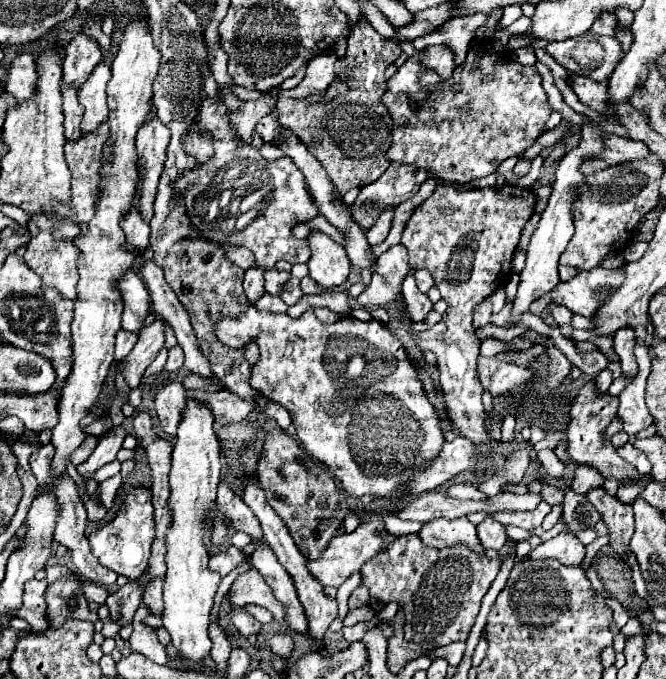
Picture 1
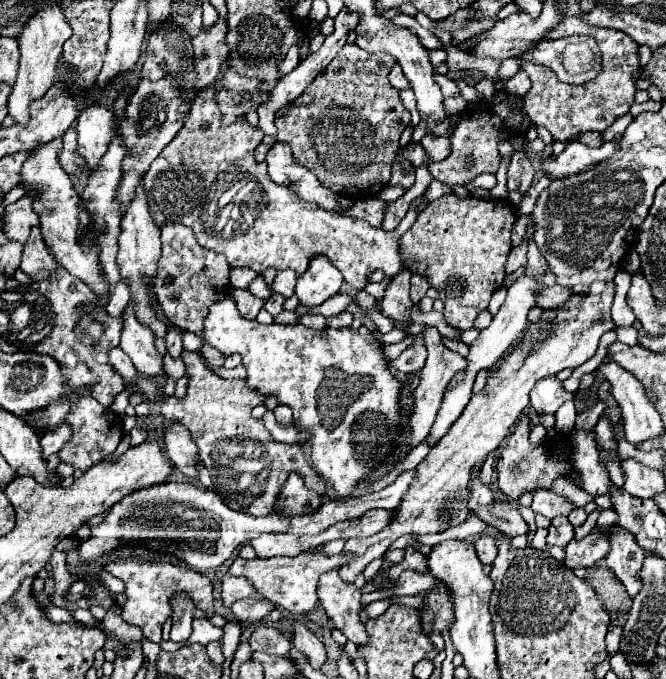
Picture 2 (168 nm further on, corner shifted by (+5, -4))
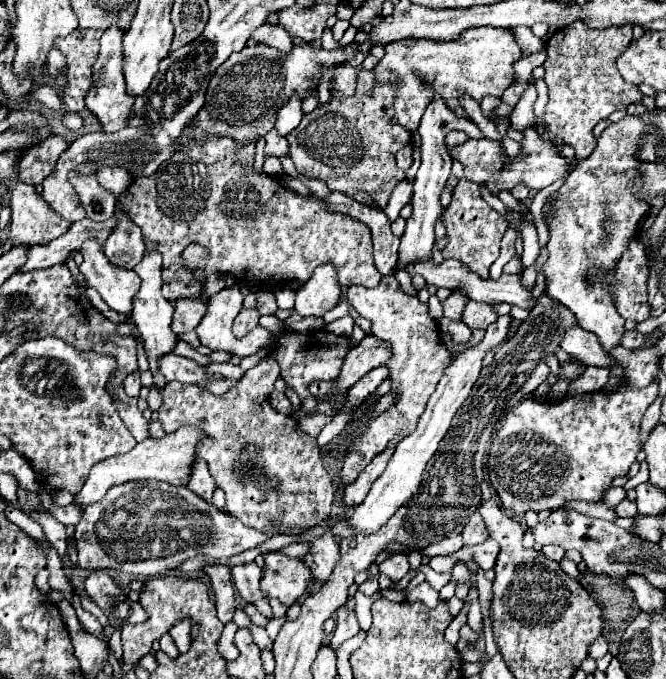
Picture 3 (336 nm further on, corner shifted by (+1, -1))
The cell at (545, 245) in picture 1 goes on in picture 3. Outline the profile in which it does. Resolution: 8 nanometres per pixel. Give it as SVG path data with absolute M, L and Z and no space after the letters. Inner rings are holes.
M501 315L495 323L491 323L485 331L485 339L473 347L473 349L467 349L465 353L459 353L455 357L455 361L445 369L445 375L441 377L441 381L437 383L437 389L435 393L429 397L429 403L427 403L427 409L425 413L421 415L419 419L419 425L415 429L415 433L411 433L409 437L405 437L397 447L395 447L395 453L391 455L385 471L377 477L377 481L373 483L369 495L365 497L365 501L353 511L351 517L347 517L349 525L353 527L353 535L369 535L373 531L379 531L379 527L389 521L389 517L403 505L407 503L407 499L411 499L419 485L421 485L421 479L423 479L423 471L429 463L429 459L435 455L437 451L437 445L439 441L445 437L445 433L449 431L451 427L451 419L455 417L457 409L463 405L463 401L469 397L471 393L471 387L475 385L477 377L479 377L479 371L481 371L481 361L485 357L485 353L497 345L501 345L505 339L507 339L507 329L509 329L509 323L511 323L511 317L509 315Z

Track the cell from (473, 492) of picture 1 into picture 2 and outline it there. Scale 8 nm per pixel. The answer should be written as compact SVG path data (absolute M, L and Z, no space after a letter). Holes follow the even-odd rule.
M495 500L493 506L479 506L477 510L473 510L473 514L479 516L481 520L485 520L487 524L495 526L497 530L505 532L507 536L527 534L527 522L521 518L521 514L513 502Z

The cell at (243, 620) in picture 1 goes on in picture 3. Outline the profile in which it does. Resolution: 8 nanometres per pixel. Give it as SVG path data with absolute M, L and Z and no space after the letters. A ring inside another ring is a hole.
M245 563L245 565L235 565L231 567L231 579L235 583L235 589L243 597L245 603L253 603L263 597L259 589L259 579L261 579L261 567L255 563Z

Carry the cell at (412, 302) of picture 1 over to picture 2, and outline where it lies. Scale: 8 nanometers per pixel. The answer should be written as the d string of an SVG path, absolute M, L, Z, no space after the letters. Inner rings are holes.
M425 326L423 332L419 332L419 336L423 338L425 342L425 348L427 348L427 362L425 366L419 370L419 386L415 388L413 396L415 396L415 410L413 410L413 416L410 416L408 422L405 425L405 429L410 430L411 442L409 446L417 446L419 442L423 442L423 438L429 434L431 426L433 426L433 418L437 416L437 410L441 406L441 394L445 392L445 386L449 384L449 380L453 378L453 374L457 370L463 370L465 368L465 356L459 356L457 352L451 352L443 346L443 340L441 340L441 334L435 326Z

